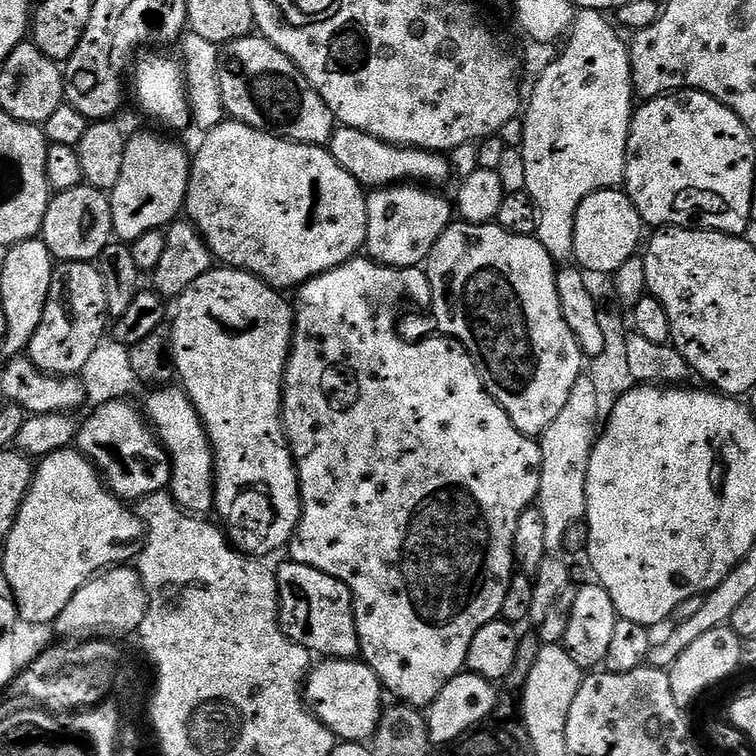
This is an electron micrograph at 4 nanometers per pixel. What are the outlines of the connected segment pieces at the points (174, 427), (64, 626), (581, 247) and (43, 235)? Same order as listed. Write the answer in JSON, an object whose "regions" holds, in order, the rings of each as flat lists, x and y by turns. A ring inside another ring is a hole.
{"regions":[[[160,386,149,392,152,393,142,403,142,411,172,462,170,495,185,512,208,514,204,512,214,508,214,461,208,431,183,387]],[[113,566,87,580,74,594,74,598,66,602,66,610,62,610,62,614,58,614,54,621,57,634,72,642,77,638,116,638,112,636,139,633,146,597,137,569,128,567,132,566]],[[609,186,590,194,578,206,578,214,574,218,574,250,575,263,585,273,609,272,615,274,623,263,637,255,641,247,640,235,646,231,646,225,640,219,634,202,630,202,627,192]],[[82,183,74,190,57,192,49,199,39,239,50,250,53,261,96,262,102,250,113,243,112,201,109,193]]]}

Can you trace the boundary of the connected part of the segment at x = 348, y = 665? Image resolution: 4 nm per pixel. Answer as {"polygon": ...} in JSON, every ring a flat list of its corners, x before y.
{"polygon":[[321,659,309,671,308,678,304,682,303,694,308,711,314,713,340,742,371,741,376,734,376,728,380,725,382,709,386,704,386,693,380,679,376,677,374,670,370,670,368,664,359,659]]}

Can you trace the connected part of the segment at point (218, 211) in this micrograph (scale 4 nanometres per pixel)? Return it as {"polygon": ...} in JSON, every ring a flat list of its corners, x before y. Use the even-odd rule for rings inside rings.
{"polygon":[[231,118,225,119,223,123,214,126,209,132,203,133,200,149,196,156,191,157,190,171,188,173,188,193,184,199,184,212,190,223,200,231,201,238,206,242,208,249,212,251,213,257,221,265,229,268,239,268,241,272,249,272,252,276,257,276,264,283,269,284,277,290,295,290,301,284,305,284,310,278,318,274,328,272,336,268,339,264,344,264,357,255,356,251,364,248,366,238,366,202,368,201,365,189,358,181,346,174,342,166,332,157,327,147,319,144,297,144,295,140,286,140,282,136,277,136,271,132,254,130,242,122]]}

